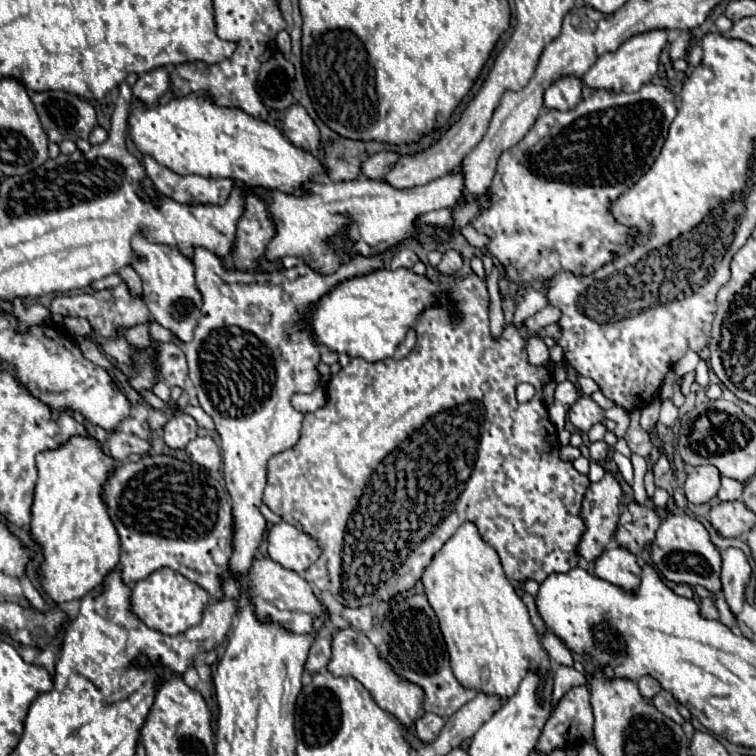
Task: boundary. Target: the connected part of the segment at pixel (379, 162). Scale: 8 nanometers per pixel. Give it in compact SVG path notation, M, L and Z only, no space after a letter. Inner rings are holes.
M378 152L362 164L362 174L372 180L380 180L390 172L390 168L392 168L392 164L396 164L396 160L398 160L396 152Z

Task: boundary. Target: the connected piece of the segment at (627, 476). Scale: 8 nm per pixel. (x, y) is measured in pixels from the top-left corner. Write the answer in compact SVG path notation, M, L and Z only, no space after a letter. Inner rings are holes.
M618 451L614 452L613 455L613 460L617 464L619 471L625 481L632 486L633 484L633 477L634 477L634 471L633 471L633 466L629 458L624 456Z

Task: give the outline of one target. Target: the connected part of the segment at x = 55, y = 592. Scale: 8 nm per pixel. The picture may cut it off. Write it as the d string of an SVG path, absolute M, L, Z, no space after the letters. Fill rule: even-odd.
M70 436L56 450L46 450L36 456L38 482L36 482L30 530L32 530L32 538L38 540L44 548L42 584L56 604L64 604L68 600L80 600L84 592L90 592L92 588L100 586L100 580L104 580L104 576L118 566L120 538L108 516L108 508L102 496L102 488L110 478L110 474L114 472L114 464L116 460L110 454L106 454L100 442L92 436Z

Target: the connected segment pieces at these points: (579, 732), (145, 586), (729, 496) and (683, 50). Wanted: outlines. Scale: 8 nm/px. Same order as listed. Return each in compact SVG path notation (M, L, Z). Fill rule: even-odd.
M576 686L560 700L556 712L548 718L536 748L542 754L550 754L556 748L566 748L568 744L592 742L592 708L590 692L586 686Z
M160 568L152 572L148 578L138 580L132 588L132 608L134 614L148 626L162 634L176 636L186 632L190 626L200 624L202 614L208 606L208 594L182 574L174 572L172 568Z
M722 476L722 488L718 492L718 500L722 502L730 502L730 500L740 500L742 492L744 492L744 482L740 480L734 480L734 478L728 478L728 476Z
M680 32L680 34L678 34L678 38L670 44L670 60L686 58L690 42L692 42L692 32Z

